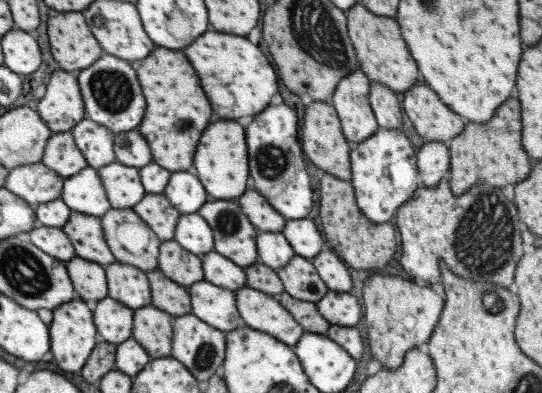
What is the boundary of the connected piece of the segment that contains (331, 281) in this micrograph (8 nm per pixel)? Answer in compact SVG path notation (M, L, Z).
M322 249L313 257L313 266L329 291L347 293L351 290L351 278L345 263L331 249Z

